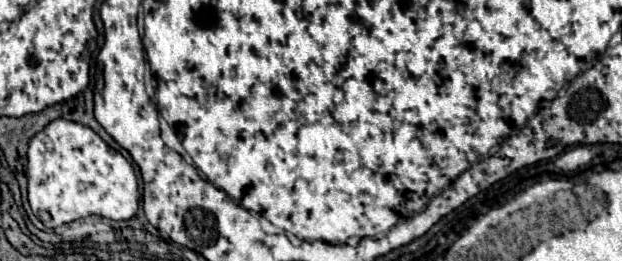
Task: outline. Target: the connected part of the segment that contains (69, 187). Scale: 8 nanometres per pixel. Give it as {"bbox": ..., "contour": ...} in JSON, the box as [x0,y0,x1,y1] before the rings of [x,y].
{"bbox":[27,118,139,228],"contour":[[[65,118],[49,122],[31,138],[27,160],[29,204],[47,228],[57,228],[89,214],[129,220],[139,208],[139,188],[131,164],[89,126]]]}

